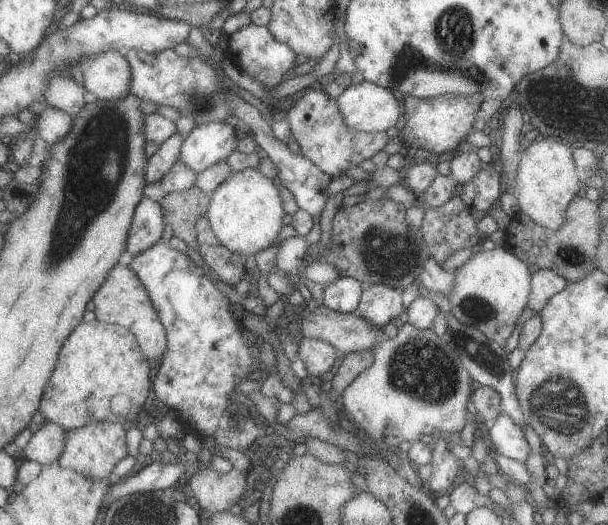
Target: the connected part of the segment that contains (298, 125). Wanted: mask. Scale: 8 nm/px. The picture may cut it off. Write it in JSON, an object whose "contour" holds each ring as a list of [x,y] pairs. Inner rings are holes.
{"contour":[[[309,87],[287,111],[286,119],[290,121],[292,133],[301,152],[322,168],[332,178],[338,177],[343,170],[371,158],[387,142],[385,131],[366,133],[349,128],[344,121],[339,101],[327,91],[321,92]]]}

